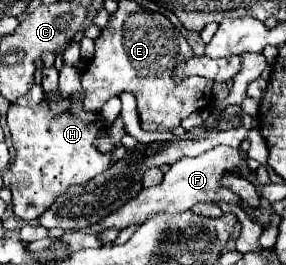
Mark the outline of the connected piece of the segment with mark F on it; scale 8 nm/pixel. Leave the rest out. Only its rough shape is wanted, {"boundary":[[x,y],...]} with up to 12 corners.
{"boundary":[[217,145],[183,157],[159,185],[99,221],[105,229],[181,213],[197,203],[247,207],[221,179],[245,165]]}

